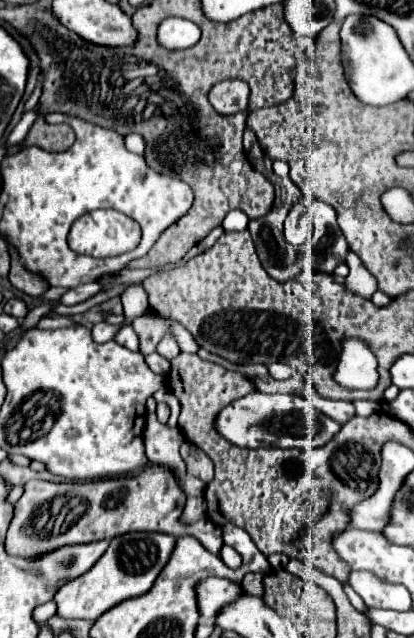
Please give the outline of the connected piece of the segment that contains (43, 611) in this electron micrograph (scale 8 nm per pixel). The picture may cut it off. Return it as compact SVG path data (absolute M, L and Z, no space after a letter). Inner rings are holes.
M47 602L47 604L35 608L33 618L35 618L35 622L45 622L45 620L49 620L53 614L55 614L55 604L53 604L53 602Z

